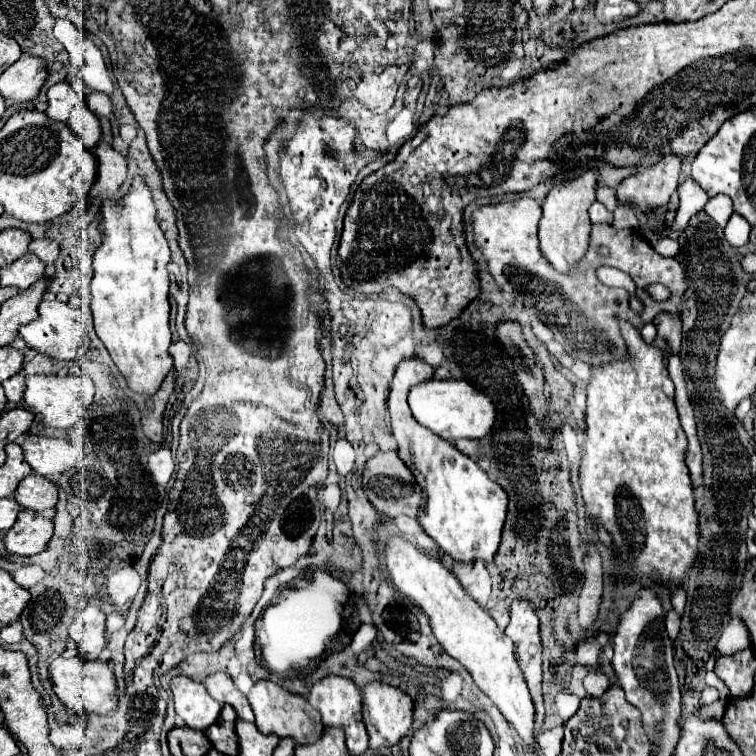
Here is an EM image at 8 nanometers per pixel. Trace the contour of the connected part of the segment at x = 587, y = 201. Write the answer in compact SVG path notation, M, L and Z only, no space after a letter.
M584 171L580 177L556 185L542 205L542 219L538 227L540 251L550 261L550 265L560 273L568 273L570 269L574 269L576 263L582 261L584 253L588 251L590 241L588 207L594 203L594 199L596 199L596 173Z

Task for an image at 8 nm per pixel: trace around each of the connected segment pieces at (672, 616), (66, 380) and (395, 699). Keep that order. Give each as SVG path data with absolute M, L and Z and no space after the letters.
M671 609L666 616L666 631L672 641L675 641L680 631L681 617Z
M26 375L26 391L24 401L26 405L44 417L44 423L50 427L68 429L76 425L84 411L92 405L94 397L94 383L86 375Z
M380 681L366 685L362 695L364 695L362 713L364 713L364 725L370 735L370 747L372 749L394 747L396 743L400 743L400 739L406 737L412 729L412 699L406 693L402 693L400 689L380 683Z

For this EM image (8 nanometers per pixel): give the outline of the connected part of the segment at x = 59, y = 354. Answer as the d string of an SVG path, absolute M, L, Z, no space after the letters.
M52 299L52 301L42 301L38 305L38 313L40 313L38 321L32 321L20 329L20 337L26 341L28 347L64 361L76 361L88 351L90 347L90 339L86 333L88 311L84 307L74 309L70 303Z

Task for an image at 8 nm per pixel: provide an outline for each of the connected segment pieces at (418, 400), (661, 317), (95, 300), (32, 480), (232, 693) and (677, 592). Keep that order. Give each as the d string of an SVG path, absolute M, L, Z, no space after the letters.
M428 379L414 385L408 395L414 419L442 439L482 439L496 419L494 403L464 379Z
M658 313L654 317L654 325L658 329L658 337L656 337L654 345L664 351L664 359L668 359L670 353L678 353L680 341L682 341L682 323L680 323L678 315Z
M134 177L130 191L118 203L104 199L98 231L104 237L104 241L96 247L94 257L92 257L94 277L90 283L90 311L94 315L94 329L100 341L104 343L104 347L108 349L112 361L124 375L130 389L152 395L160 387L162 379L172 367L172 357L168 353L168 347L170 347L170 327L168 327L170 279L166 271L166 263L170 261L170 247L156 221L156 205L152 199L152 191L148 189L148 185L144 185L142 177Z
M28 475L26 479L20 481L18 489L14 491L14 499L26 509L44 511L56 507L58 489L54 483L50 483L40 475Z
M214 673L206 679L206 691L218 701L218 703L228 703L234 707L238 719L244 719L248 723L254 723L254 713L246 701L246 697L234 687L230 675L226 673Z
M683 586L676 587L672 592L672 608L682 617L686 606L687 594Z

